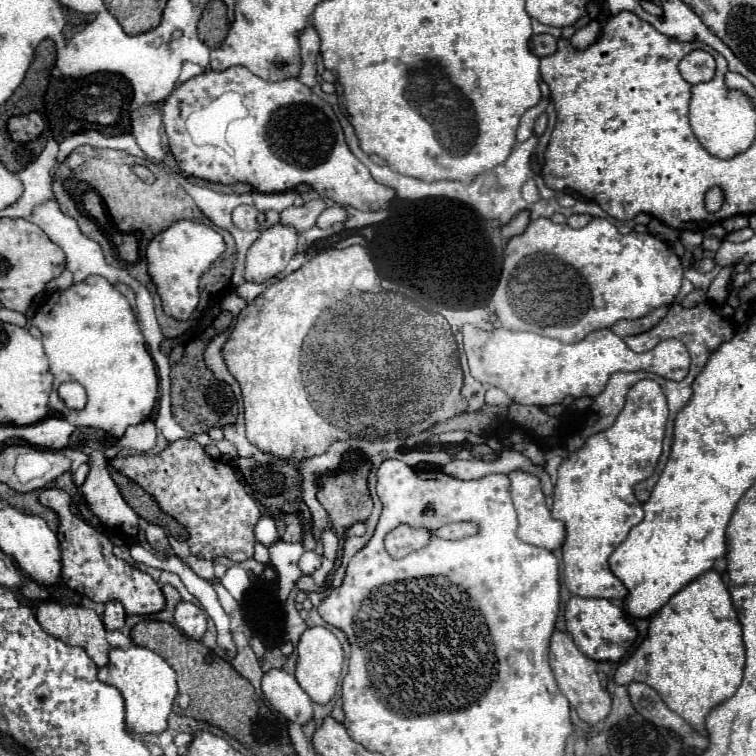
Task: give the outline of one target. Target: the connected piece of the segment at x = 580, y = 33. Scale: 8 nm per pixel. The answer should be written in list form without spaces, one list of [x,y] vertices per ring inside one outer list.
[[[591,20],[585,28],[577,30],[573,36],[571,36],[571,44],[577,48],[577,50],[583,50],[587,48],[589,44],[593,44],[599,36],[599,22],[597,20]]]

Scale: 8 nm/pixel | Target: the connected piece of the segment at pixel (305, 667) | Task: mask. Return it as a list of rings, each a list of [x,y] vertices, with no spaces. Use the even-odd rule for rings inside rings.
[[[315,626],[313,628],[307,628],[307,630],[303,632],[303,636],[301,636],[299,644],[297,644],[297,668],[295,668],[295,680],[297,680],[297,682],[301,684],[301,688],[309,694],[313,706],[315,706],[315,704],[329,704],[329,702],[333,702],[333,707],[335,705],[343,706],[341,700],[341,684],[343,684],[343,678],[347,674],[347,670],[349,670],[349,660],[348,666],[346,666],[344,651],[341,650],[341,644],[339,644],[338,637],[331,632],[331,626]]]

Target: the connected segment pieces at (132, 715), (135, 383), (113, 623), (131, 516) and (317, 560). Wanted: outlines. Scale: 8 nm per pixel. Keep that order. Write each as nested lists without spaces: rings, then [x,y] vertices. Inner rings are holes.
[[[131,644],[129,648],[111,648],[109,664],[99,668],[101,682],[115,686],[125,700],[125,722],[135,734],[163,732],[167,728],[167,716],[171,714],[173,698],[177,694],[173,668],[153,650]]]
[[[89,276],[67,290],[53,292],[31,322],[43,334],[41,340],[55,376],[49,398],[51,410],[61,412],[75,426],[101,428],[119,438],[127,426],[145,422],[151,416],[159,394],[157,370],[131,304],[105,278]],[[63,382],[79,382],[85,386],[89,402],[83,410],[53,408],[53,400],[59,398],[57,388]]]
[[[117,600],[107,602],[107,604],[105,604],[105,614],[103,614],[103,624],[105,624],[105,628],[109,628],[109,630],[123,628],[123,624],[125,624],[123,604],[119,604]]]
[[[89,444],[79,446],[89,456],[89,476],[81,486],[81,492],[90,510],[99,521],[109,528],[119,528],[127,536],[137,536],[139,516],[129,508],[129,504],[119,494],[115,482],[107,472],[107,460],[101,450]]]
[[[305,552],[299,560],[299,568],[303,574],[313,574],[319,566],[321,566],[321,556],[317,556],[315,552]]]

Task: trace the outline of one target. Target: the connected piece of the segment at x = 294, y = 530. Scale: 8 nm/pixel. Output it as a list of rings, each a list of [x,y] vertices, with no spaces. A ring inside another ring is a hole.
[[[285,516],[283,522],[285,522],[285,532],[283,532],[281,538],[285,542],[301,542],[301,524],[299,524],[299,518]]]

